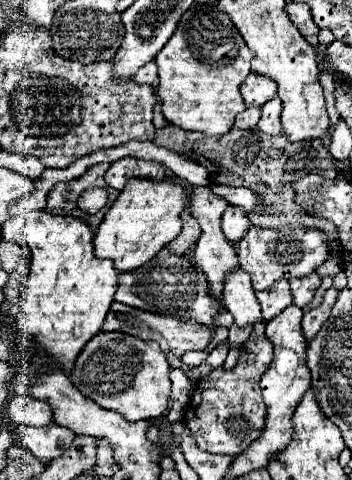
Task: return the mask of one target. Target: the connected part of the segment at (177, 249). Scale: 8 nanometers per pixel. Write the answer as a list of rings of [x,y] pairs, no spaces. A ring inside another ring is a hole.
[[[184,209],[180,213],[180,219],[182,219],[182,231],[180,235],[168,245],[168,249],[176,255],[184,255],[184,253],[190,253],[196,245],[196,241],[200,239],[200,225],[198,221],[190,215],[188,209]]]

